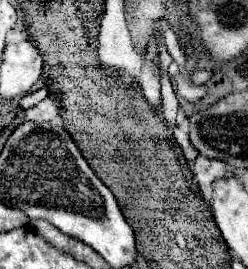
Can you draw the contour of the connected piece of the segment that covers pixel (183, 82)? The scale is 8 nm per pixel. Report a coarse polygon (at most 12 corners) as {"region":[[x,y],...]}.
{"region":[[177,75],[177,95],[197,101],[205,95],[203,87],[191,85],[187,75]]}

